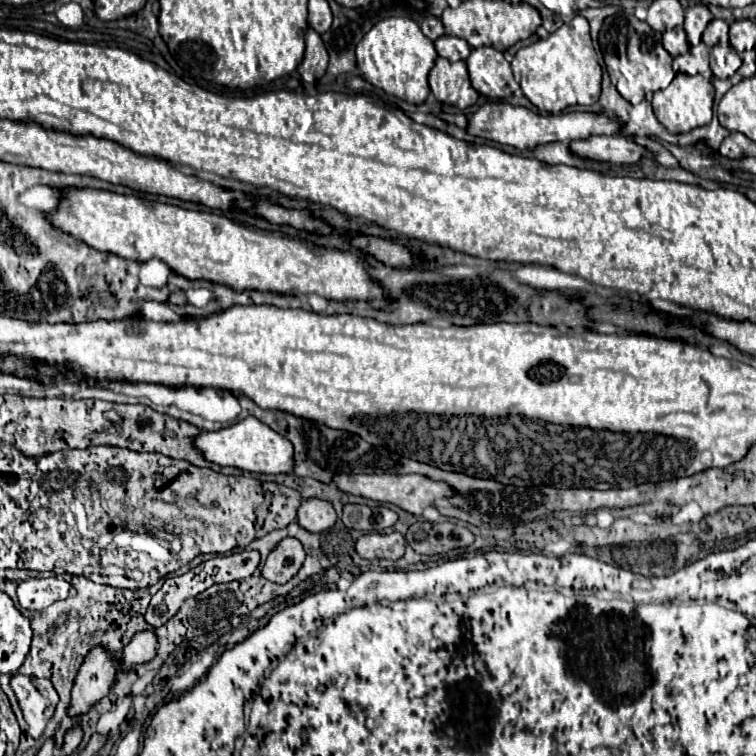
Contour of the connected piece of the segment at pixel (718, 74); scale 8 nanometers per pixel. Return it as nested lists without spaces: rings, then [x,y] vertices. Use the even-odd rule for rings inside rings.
[[[716,45],[710,51],[710,68],[716,78],[731,77],[741,65],[741,58],[730,45]]]

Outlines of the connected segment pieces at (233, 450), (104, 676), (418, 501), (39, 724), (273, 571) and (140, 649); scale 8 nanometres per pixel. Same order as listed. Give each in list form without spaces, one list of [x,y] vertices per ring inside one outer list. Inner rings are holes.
[[[256,417],[242,419],[236,425],[230,425],[220,431],[204,431],[196,437],[194,445],[202,451],[202,455],[216,465],[230,465],[242,471],[254,473],[284,473],[290,475],[294,469],[294,447],[280,433],[272,431],[268,425],[260,423]]]
[[[102,645],[92,647],[76,673],[72,699],[66,711],[68,717],[86,715],[102,697],[106,697],[116,685],[116,673],[118,657]]]
[[[336,475],[334,477],[336,485],[352,495],[360,495],[364,499],[372,499],[372,501],[380,501],[380,503],[394,503],[400,509],[412,513],[412,515],[420,515],[426,507],[430,507],[436,499],[444,499],[444,497],[452,497],[456,495],[456,491],[452,491],[452,487],[444,481],[432,481],[424,475]]]
[[[12,675],[10,687],[16,693],[24,719],[28,723],[28,733],[38,739],[46,729],[46,723],[54,715],[58,705],[58,693],[48,679],[36,679],[26,675]]]
[[[282,539],[278,547],[268,555],[262,567],[262,575],[274,583],[288,583],[302,567],[304,557],[306,551],[298,539]]]
[[[152,631],[138,633],[130,645],[124,647],[122,651],[122,663],[132,665],[132,663],[146,663],[156,655],[156,637]]]

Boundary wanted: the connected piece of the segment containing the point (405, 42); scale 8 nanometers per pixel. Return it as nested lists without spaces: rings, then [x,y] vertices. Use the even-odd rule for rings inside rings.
[[[388,17],[376,23],[358,43],[356,61],[362,77],[378,89],[384,89],[388,95],[400,97],[408,103],[420,105],[426,101],[428,71],[432,69],[438,53],[434,43],[420,31],[418,23],[408,17]]]

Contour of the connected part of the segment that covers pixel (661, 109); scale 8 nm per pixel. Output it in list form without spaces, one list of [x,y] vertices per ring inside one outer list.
[[[678,73],[674,81],[666,89],[656,91],[652,99],[656,119],[670,133],[688,133],[690,129],[708,125],[712,121],[712,105],[714,105],[712,81],[702,75],[684,75],[684,73]]]

